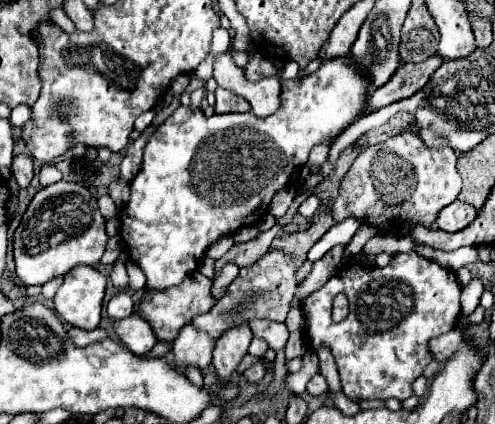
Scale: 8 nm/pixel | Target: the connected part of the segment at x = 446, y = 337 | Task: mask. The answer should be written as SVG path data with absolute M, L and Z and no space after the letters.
M456 327L456 329L452 329L452 331L448 331L448 333L432 339L430 341L430 353L432 353L432 357L436 361L446 363L456 353L456 349L460 347L460 343L462 343L462 331Z

